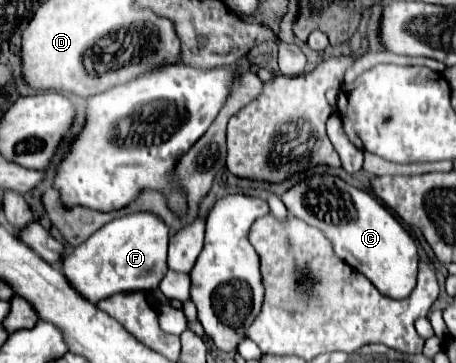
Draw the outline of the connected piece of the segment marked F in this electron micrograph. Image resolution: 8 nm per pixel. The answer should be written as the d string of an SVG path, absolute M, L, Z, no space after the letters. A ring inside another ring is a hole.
M138 211L112 219L64 259L62 273L92 303L120 291L152 291L168 271L168 225L154 213Z

